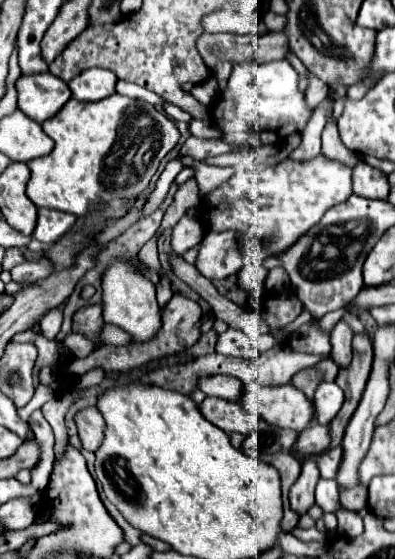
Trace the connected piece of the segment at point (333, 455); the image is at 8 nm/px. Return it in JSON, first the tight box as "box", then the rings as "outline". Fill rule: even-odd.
{"box":[318,447,342,479],"outline":[[[334,447],[332,451],[324,453],[318,457],[318,467],[320,467],[320,475],[324,479],[336,479],[336,471],[340,469],[342,463],[342,447]]]}

